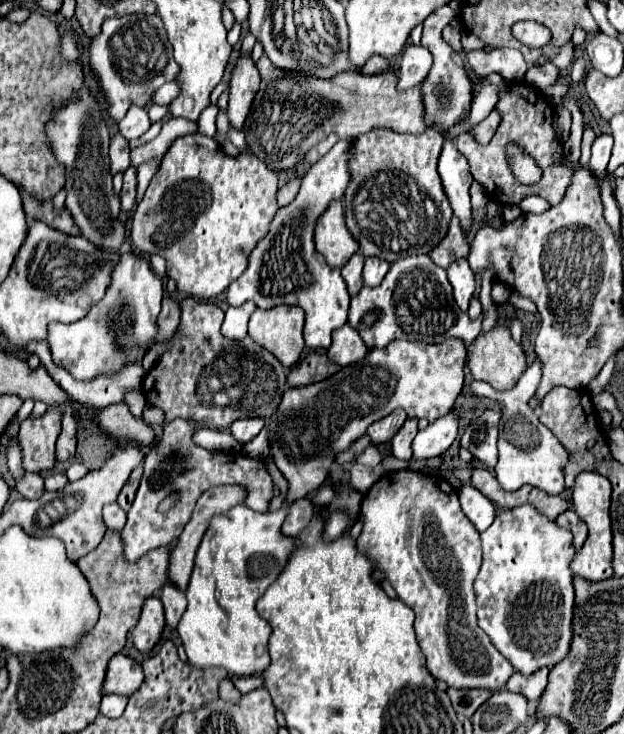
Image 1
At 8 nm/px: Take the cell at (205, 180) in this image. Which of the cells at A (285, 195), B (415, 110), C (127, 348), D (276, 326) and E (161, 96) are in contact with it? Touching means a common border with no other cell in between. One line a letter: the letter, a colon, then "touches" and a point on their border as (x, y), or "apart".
A: touches (276, 199)
B: touches (261, 160)
C: touches (140, 254)
D: apart
E: apart

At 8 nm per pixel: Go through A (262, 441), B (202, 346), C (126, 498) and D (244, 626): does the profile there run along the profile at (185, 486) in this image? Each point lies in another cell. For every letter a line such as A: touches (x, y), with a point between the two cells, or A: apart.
A: touches (252, 456)
B: touches (185, 419)
C: touches (137, 488)
D: touches (253, 510)

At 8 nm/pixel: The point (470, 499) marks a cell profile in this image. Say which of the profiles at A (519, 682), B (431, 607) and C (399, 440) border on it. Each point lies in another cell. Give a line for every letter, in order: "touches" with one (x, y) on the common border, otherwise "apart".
A: apart
B: touches (466, 515)
C: apart

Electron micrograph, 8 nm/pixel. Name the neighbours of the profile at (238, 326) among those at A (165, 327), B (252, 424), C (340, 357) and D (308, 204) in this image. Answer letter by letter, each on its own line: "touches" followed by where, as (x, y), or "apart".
A: apart
B: apart
C: apart
D: touches (242, 304)

